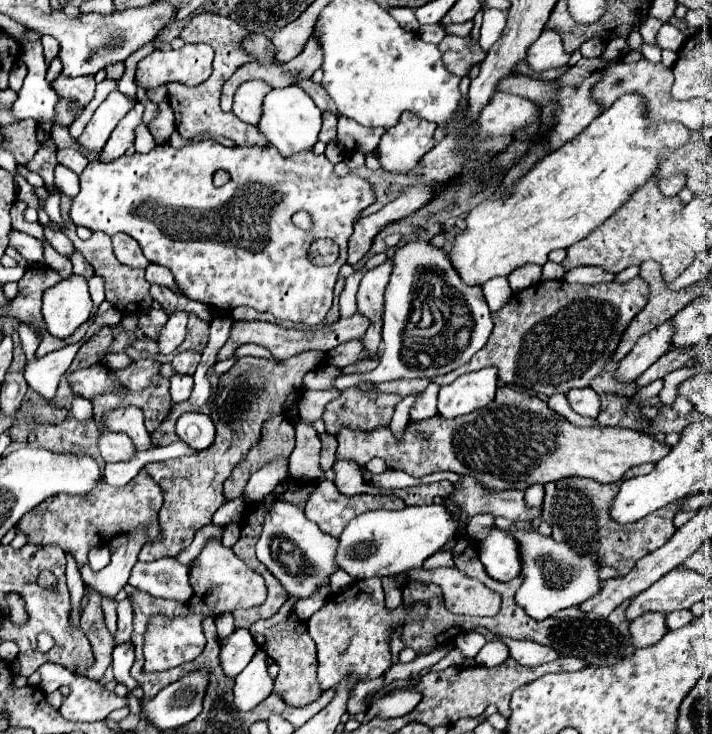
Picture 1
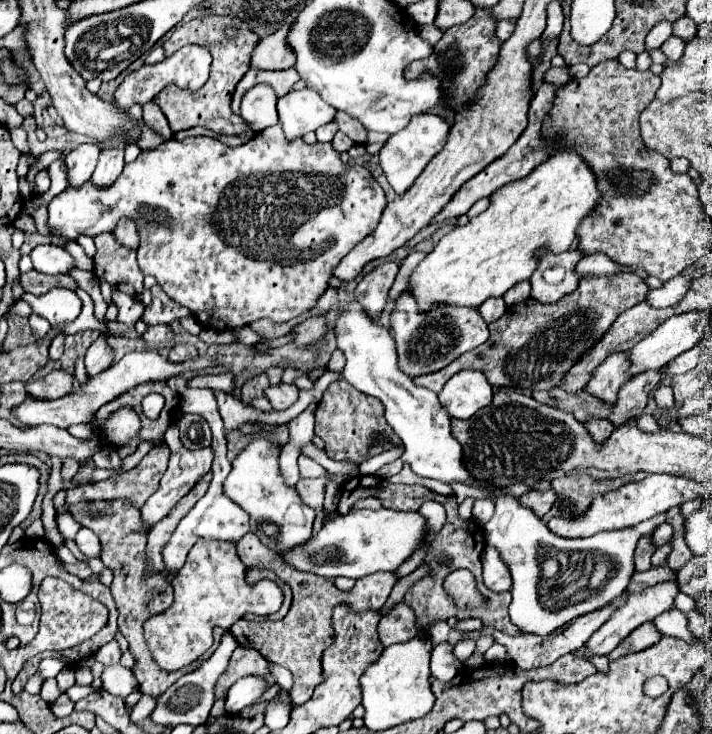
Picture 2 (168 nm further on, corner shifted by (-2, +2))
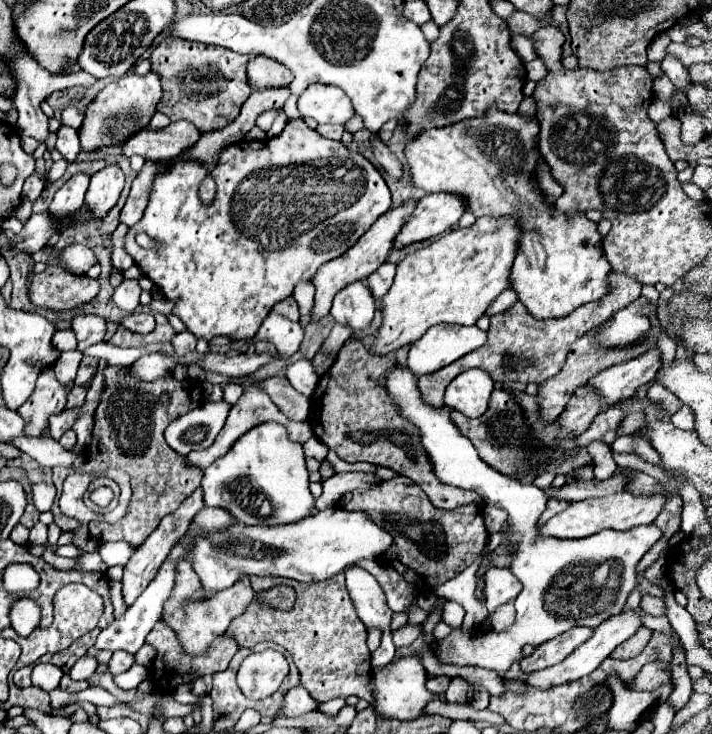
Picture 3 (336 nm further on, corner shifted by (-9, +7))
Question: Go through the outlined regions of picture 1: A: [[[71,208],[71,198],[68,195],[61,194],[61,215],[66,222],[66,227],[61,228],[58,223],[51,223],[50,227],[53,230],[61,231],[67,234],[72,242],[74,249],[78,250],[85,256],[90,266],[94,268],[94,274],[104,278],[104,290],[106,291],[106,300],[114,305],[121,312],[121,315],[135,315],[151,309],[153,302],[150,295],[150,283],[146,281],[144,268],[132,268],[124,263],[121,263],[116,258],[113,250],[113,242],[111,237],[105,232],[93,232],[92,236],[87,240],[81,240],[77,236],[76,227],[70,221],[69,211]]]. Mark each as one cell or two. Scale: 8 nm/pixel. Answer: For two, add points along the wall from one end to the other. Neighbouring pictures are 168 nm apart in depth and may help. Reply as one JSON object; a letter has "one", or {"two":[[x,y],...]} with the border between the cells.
{"A":"one"}

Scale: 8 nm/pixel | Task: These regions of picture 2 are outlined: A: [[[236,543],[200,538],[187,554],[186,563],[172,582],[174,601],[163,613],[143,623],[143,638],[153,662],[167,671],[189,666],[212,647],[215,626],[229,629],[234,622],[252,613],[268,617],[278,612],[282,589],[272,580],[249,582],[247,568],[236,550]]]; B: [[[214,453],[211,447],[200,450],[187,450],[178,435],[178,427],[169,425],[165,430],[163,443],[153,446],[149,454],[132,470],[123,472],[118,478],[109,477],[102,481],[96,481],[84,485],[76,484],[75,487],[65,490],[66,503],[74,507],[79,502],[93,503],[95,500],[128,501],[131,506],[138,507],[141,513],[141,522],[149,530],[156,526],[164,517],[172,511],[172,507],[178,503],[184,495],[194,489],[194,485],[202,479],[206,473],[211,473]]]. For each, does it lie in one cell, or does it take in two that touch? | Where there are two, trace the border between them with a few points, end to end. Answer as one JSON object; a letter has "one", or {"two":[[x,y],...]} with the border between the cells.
{"A":"one","B":{"two":[[163,443],[170,452],[166,469],[162,474],[157,489],[138,508]]}}

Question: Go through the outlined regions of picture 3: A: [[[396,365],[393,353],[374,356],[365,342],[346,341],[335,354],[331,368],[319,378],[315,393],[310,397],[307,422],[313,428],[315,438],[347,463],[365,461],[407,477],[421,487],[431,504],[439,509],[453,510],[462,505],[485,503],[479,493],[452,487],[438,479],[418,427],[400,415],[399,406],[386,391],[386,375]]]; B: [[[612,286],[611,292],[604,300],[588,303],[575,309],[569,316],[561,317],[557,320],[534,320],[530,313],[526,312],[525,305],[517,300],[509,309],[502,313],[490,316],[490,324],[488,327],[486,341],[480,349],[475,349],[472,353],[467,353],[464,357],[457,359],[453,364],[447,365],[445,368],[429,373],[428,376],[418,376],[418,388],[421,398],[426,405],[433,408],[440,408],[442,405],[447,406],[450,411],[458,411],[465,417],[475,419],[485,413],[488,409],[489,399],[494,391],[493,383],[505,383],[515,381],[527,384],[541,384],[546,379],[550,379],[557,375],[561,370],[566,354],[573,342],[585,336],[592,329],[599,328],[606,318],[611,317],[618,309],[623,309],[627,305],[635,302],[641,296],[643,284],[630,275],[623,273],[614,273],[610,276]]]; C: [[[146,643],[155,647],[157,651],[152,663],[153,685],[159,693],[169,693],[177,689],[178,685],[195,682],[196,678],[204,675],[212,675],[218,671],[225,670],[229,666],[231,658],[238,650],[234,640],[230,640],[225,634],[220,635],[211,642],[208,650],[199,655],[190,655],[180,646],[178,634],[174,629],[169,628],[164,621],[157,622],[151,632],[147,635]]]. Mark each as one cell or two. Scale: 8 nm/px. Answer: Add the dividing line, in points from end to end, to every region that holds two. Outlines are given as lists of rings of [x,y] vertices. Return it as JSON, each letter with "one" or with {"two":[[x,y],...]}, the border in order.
{"A":"one","B":{"two":[[494,382],[481,368],[469,368],[461,372],[445,388],[443,404]]},"C":"one"}

